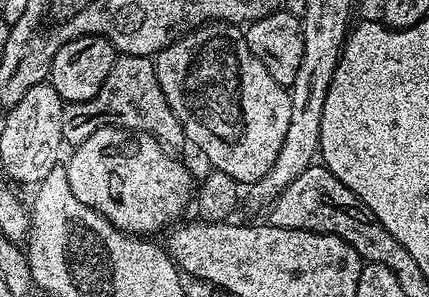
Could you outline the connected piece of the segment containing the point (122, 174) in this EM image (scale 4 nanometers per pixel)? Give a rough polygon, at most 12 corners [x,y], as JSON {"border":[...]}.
{"border":[[102,125],[65,161],[73,195],[122,233],[192,204],[159,140]]}

